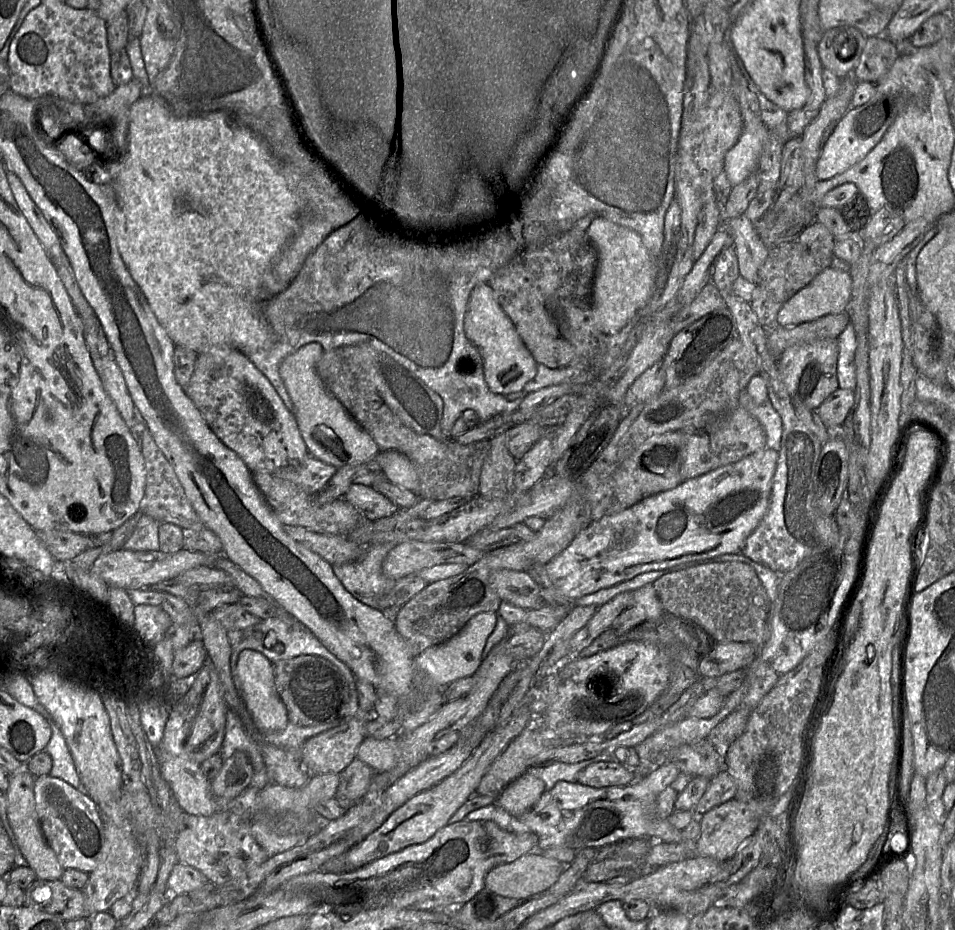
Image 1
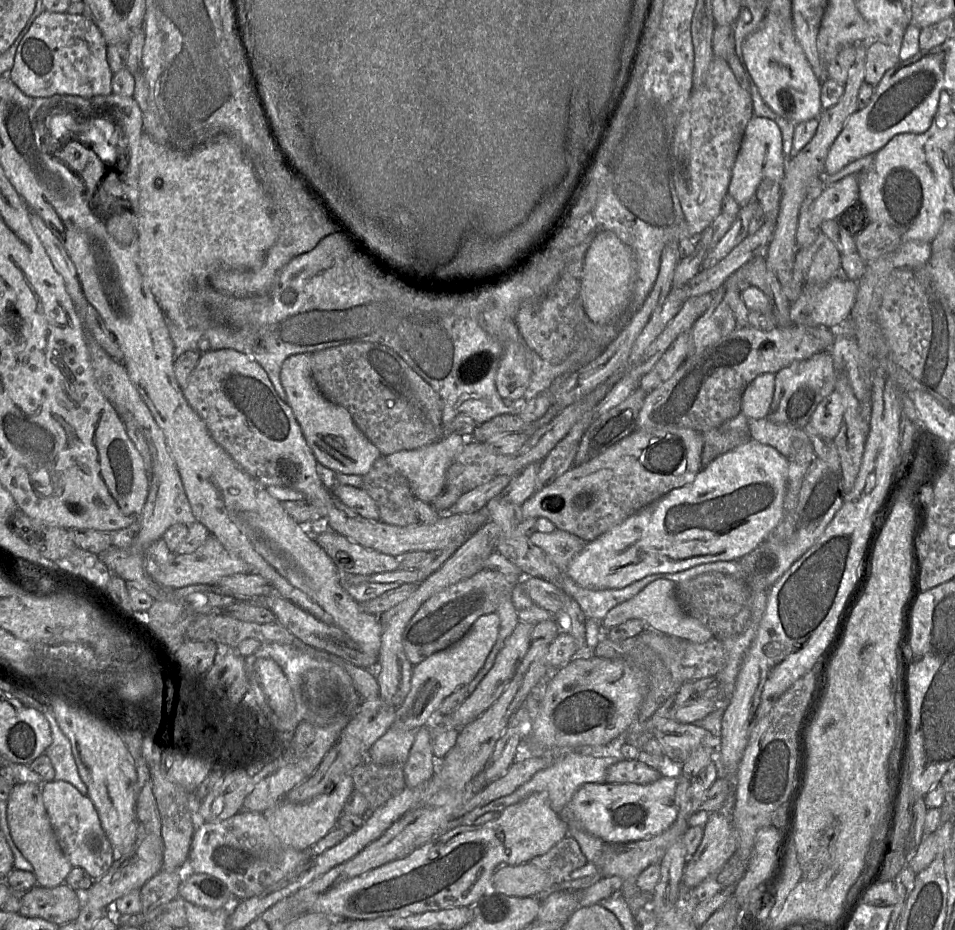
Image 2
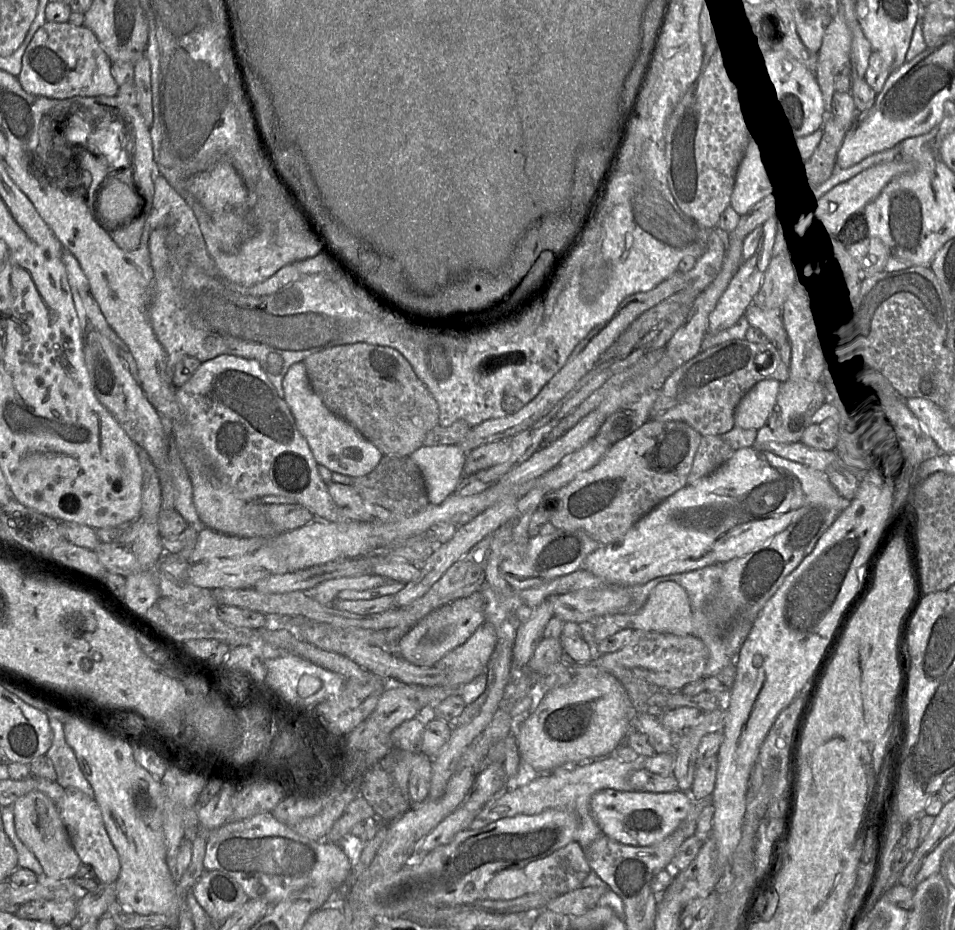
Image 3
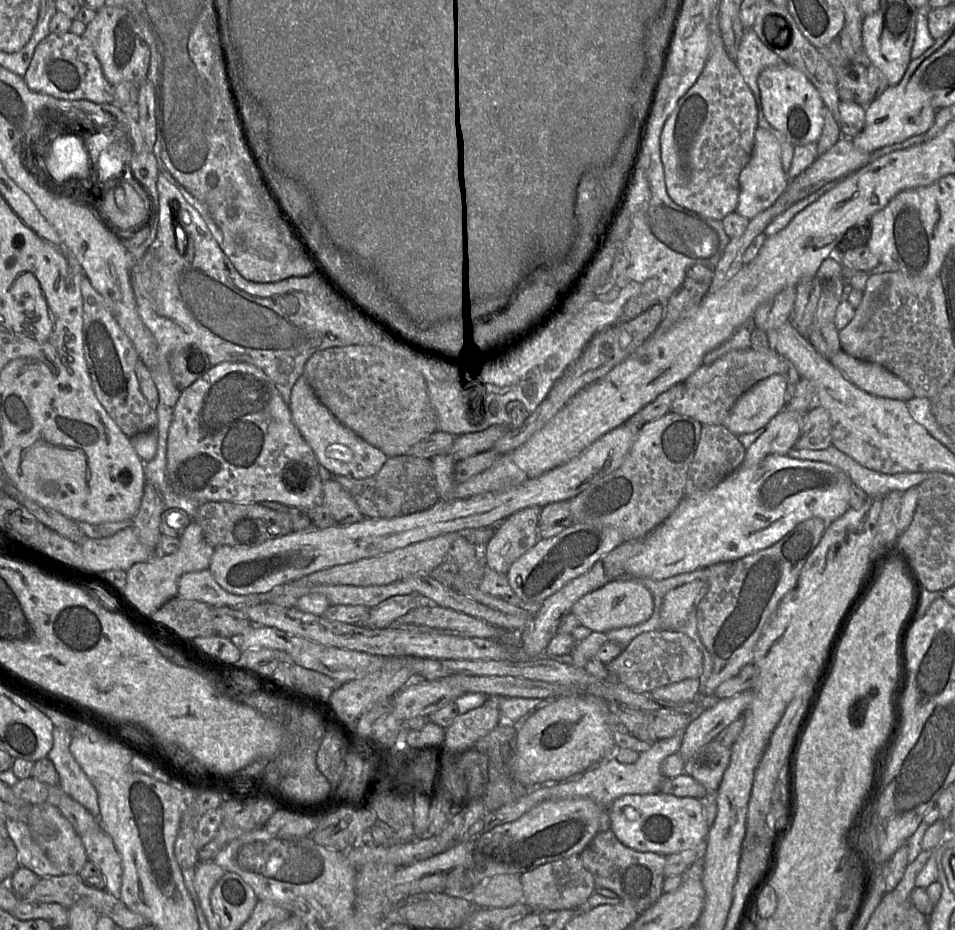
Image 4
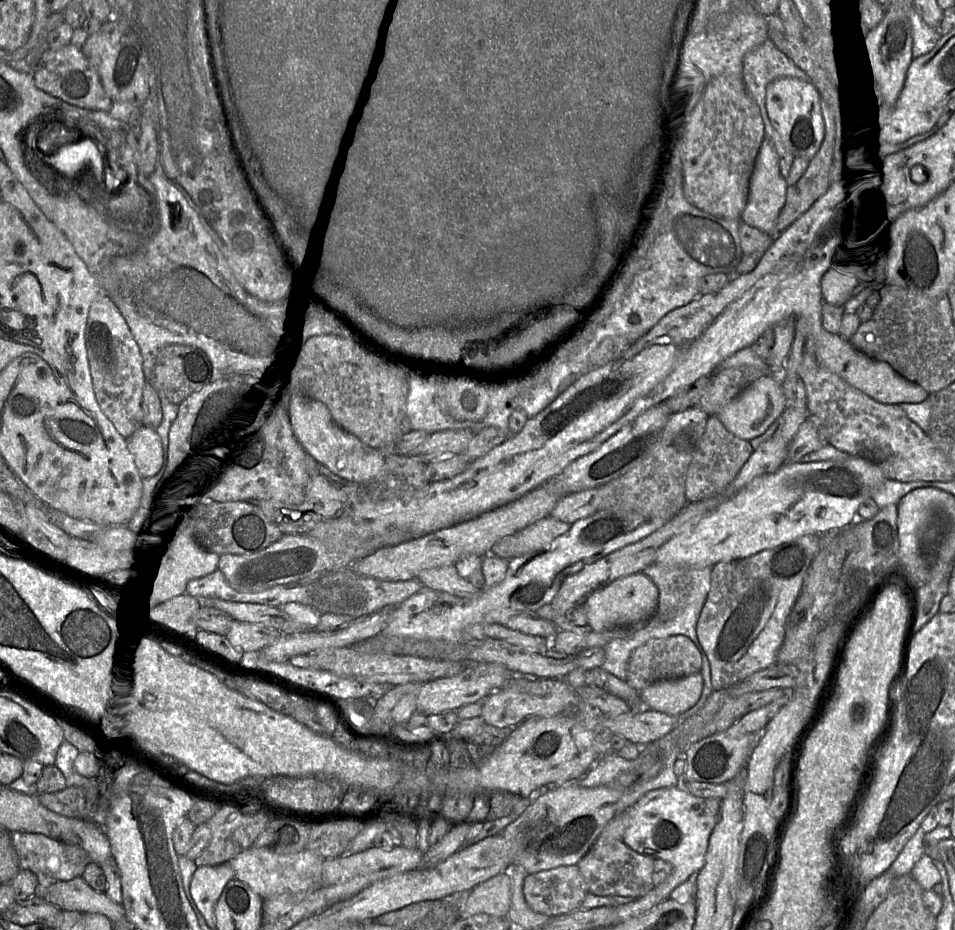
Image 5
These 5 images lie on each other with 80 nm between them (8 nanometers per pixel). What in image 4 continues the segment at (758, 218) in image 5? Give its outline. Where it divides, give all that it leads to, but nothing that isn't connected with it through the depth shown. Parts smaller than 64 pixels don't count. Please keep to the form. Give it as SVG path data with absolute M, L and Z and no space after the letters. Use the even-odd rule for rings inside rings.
M758 126L751 158L739 176L740 194L736 212L751 220L772 206L785 191L788 183L788 174L782 167L781 147L777 138L768 130Z

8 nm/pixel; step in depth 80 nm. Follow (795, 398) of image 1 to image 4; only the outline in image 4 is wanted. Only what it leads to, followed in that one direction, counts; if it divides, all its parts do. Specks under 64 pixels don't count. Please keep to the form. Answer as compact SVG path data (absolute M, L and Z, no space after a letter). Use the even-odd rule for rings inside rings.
M785 404L748 448L742 465L755 466L769 455L786 456L800 435L804 417L805 415L788 410Z

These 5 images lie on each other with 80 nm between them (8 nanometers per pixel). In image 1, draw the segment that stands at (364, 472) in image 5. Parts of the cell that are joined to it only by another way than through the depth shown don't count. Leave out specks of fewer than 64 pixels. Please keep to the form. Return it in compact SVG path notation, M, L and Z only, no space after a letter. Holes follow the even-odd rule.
M310 343L287 356L280 365L279 376L292 401L301 436L312 456L336 469L365 463L374 458L380 450L373 438L328 391L318 375L316 365L322 353L320 344Z

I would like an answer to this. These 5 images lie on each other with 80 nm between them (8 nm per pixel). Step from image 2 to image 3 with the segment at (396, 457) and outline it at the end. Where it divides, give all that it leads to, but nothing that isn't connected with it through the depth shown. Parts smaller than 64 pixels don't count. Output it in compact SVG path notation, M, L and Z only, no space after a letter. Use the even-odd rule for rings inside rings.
M459 444L422 446L409 457L423 475L430 504L440 504L461 484L466 453Z

